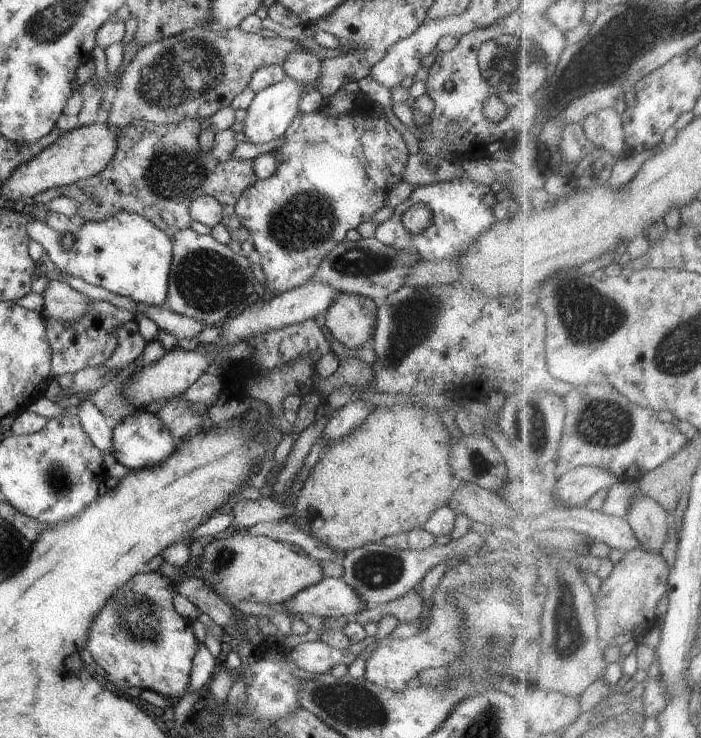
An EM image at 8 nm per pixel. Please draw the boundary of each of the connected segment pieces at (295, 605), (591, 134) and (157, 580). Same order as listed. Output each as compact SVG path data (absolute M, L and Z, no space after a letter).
M324 577L318 584L292 596L277 607L293 617L312 614L322 618L351 618L358 610L364 610L356 590L347 586L340 578Z
M616 108L600 110L584 123L586 136L594 142L596 149L612 152L618 160L626 157L628 136L623 116Z
M151 572L149 574L134 574L120 588L114 590L110 600L102 606L100 614L96 614L94 624L90 628L90 638L86 650L90 650L94 662L106 670L108 680L120 690L136 687L153 690L167 698L181 699L190 684L192 662L198 653L198 641L193 634L193 622L186 620L174 609L172 600L176 596L174 582L166 576Z

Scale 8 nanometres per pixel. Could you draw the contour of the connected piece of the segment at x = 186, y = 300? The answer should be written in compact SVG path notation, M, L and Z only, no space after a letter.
M189 228L173 237L172 265L168 274L166 307L174 313L194 318L205 326L220 324L230 310L246 298L246 286L254 286L254 274L246 256L234 253L211 235L200 235Z

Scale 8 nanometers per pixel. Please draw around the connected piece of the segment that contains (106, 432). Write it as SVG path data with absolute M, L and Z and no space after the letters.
M89 397L82 400L77 416L94 447L101 453L110 454L112 452L112 420L104 417Z

